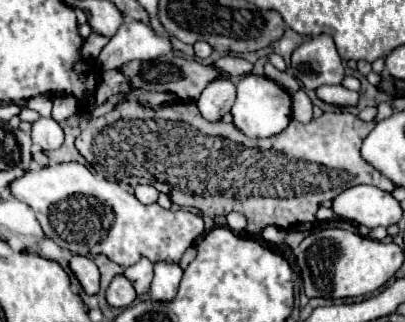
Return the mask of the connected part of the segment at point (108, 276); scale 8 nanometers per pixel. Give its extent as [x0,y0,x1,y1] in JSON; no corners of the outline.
[93,255,123,291]

